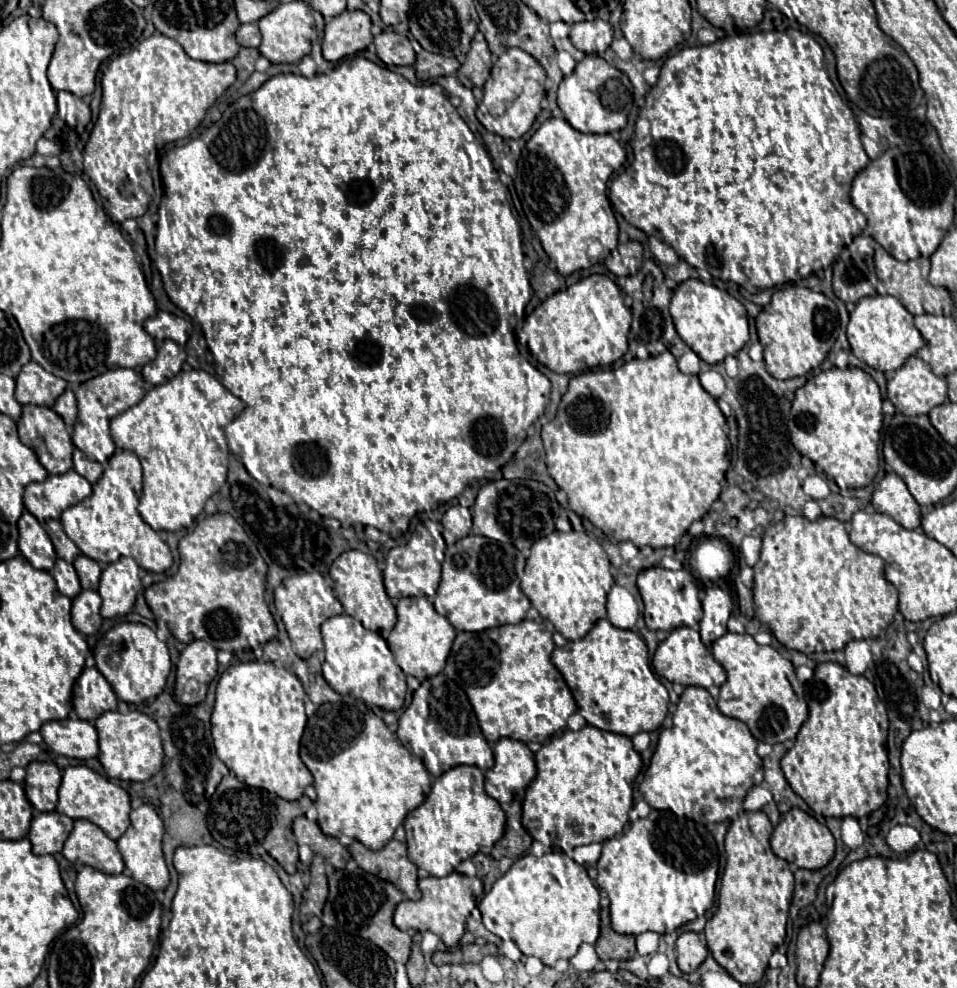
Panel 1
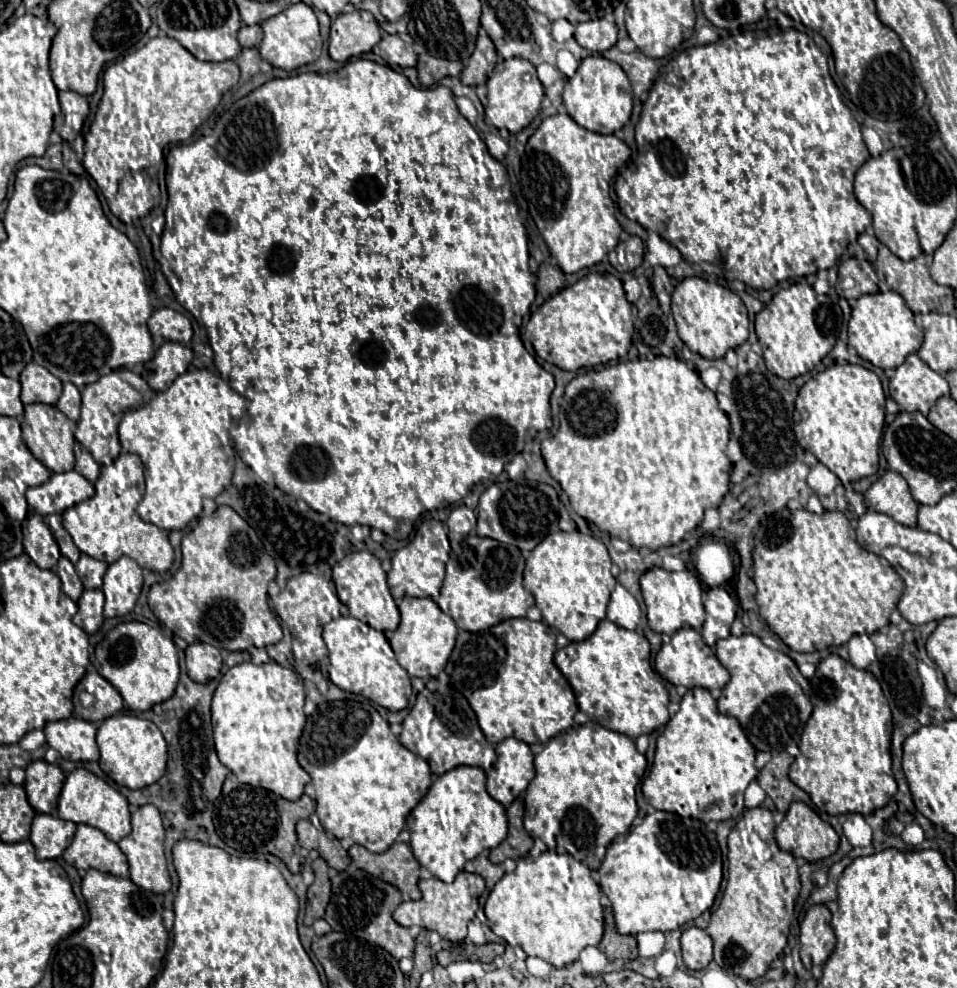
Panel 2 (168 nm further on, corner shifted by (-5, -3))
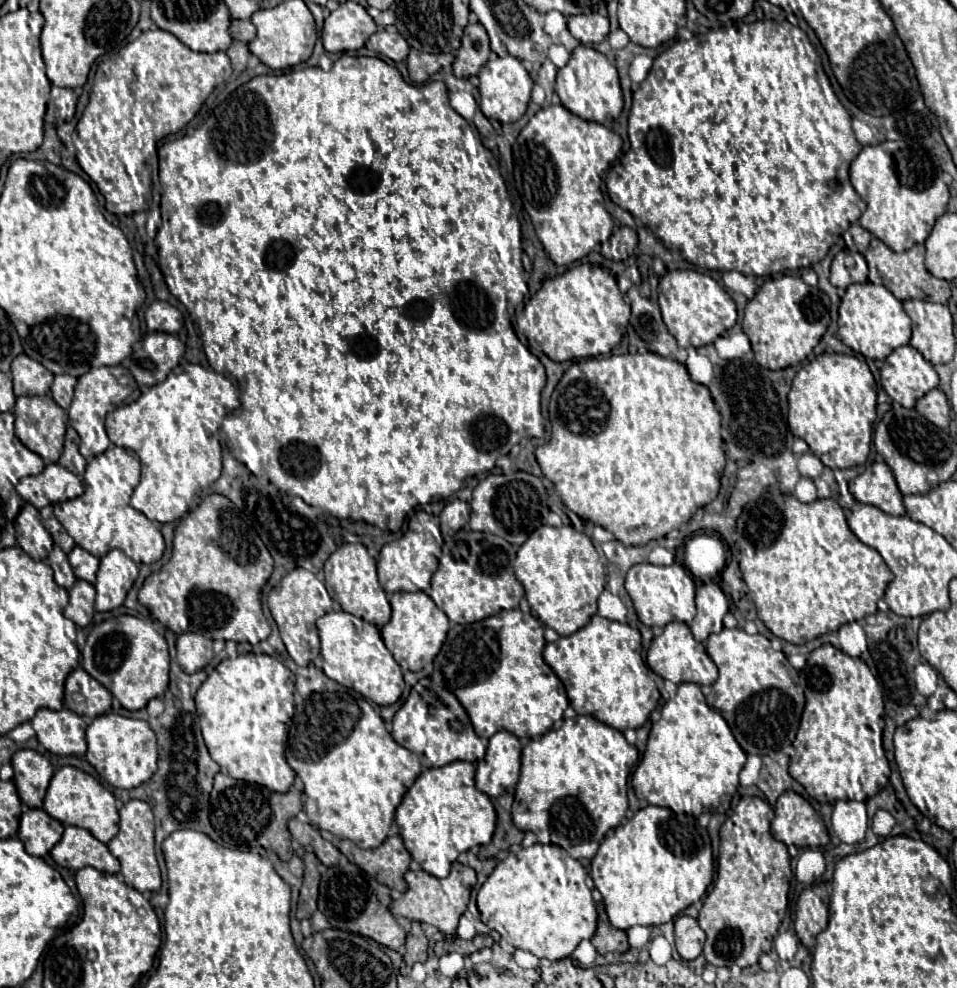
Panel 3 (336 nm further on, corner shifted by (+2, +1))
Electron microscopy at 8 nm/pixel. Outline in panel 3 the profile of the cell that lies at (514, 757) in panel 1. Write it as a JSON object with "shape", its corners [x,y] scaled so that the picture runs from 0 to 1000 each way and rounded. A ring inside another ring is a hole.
{"shape":[[[519,740],[509,754],[507,768],[498,772],[496,795],[511,807],[521,807],[540,795],[544,776],[542,748],[532,740]]]}

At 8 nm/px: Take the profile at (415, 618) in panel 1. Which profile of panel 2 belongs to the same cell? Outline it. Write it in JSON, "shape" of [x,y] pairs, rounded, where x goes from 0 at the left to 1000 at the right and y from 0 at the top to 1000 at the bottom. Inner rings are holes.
{"shape":[[[422,604],[416,612],[418,616],[418,633],[412,639],[408,653],[414,661],[416,671],[426,679],[428,685],[439,685],[439,687],[451,687],[456,683],[460,683],[470,667],[470,661],[474,657],[476,651],[476,631],[472,631],[472,627],[468,627],[468,622],[464,622],[460,618],[460,614],[451,608],[451,606],[435,606],[435,604]]]}

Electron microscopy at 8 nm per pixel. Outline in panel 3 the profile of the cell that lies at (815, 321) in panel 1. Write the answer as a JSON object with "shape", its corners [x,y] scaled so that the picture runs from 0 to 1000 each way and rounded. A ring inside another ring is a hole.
{"shape":[[[833,277],[814,278],[799,284],[778,311],[776,335],[785,345],[789,365],[799,373],[820,373],[833,369],[858,345],[866,329],[866,301],[839,286]]]}

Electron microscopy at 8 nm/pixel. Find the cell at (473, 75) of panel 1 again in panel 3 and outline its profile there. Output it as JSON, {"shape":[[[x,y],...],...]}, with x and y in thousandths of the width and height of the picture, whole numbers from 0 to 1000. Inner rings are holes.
{"shape":[[[490,23],[482,37],[482,48],[473,62],[473,72],[478,78],[498,76],[501,70],[511,60],[511,37],[503,23]]]}

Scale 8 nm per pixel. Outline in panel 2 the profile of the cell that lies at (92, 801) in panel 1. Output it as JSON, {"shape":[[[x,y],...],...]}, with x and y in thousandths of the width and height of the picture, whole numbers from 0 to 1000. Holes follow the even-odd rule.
{"shape":[[[79,778],[69,786],[69,793],[67,793],[67,799],[61,811],[61,827],[67,831],[75,831],[75,833],[96,835],[121,853],[138,841],[136,819],[134,819],[132,807],[125,801],[121,801],[117,795],[113,795],[109,788],[100,786],[98,782],[90,778]]]}

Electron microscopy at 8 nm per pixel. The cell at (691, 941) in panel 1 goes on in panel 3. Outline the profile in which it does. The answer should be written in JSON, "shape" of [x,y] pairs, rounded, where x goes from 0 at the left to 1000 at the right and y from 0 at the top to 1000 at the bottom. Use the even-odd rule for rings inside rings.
{"shape":[[[710,926],[705,930],[705,956],[710,967],[716,973],[724,973],[735,965],[735,954],[737,954],[737,944],[730,938],[728,930],[720,926]]]}

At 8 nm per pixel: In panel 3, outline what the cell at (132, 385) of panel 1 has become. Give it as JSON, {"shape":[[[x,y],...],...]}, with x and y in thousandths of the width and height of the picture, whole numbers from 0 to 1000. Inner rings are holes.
{"shape":[[[126,369],[101,371],[101,373],[95,373],[80,384],[78,402],[76,402],[76,408],[72,412],[72,428],[85,442],[83,456],[87,463],[103,461],[116,450],[112,436],[110,436],[110,420],[114,416],[118,416],[120,412],[129,410],[141,396],[143,396],[143,388],[141,388],[139,380]]]}

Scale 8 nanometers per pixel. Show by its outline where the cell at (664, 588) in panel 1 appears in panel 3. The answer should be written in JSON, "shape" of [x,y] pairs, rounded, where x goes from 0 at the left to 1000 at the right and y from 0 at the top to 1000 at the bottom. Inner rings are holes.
{"shape":[[[680,570],[661,572],[653,582],[653,596],[661,608],[668,629],[676,635],[695,635],[701,629],[720,631],[726,622],[726,592],[722,582],[712,572],[687,574]]]}

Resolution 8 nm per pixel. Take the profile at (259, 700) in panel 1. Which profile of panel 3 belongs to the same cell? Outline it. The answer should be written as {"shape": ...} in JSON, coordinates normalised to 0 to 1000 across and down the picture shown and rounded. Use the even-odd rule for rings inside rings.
{"shape":[[[250,663],[246,667],[233,667],[225,681],[220,681],[204,701],[204,714],[208,722],[208,734],[218,764],[231,778],[243,788],[256,788],[260,793],[273,793],[281,801],[300,801],[306,795],[308,780],[298,770],[298,748],[306,726],[306,697],[308,683],[283,663]]]}

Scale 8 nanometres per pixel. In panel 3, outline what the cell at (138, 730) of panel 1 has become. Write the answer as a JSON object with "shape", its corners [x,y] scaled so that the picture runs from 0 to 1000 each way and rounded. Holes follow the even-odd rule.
{"shape":[[[110,722],[91,736],[91,770],[108,790],[124,799],[139,799],[152,793],[164,780],[164,748],[154,730]]]}

